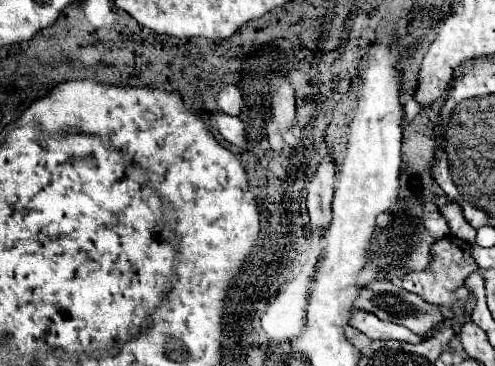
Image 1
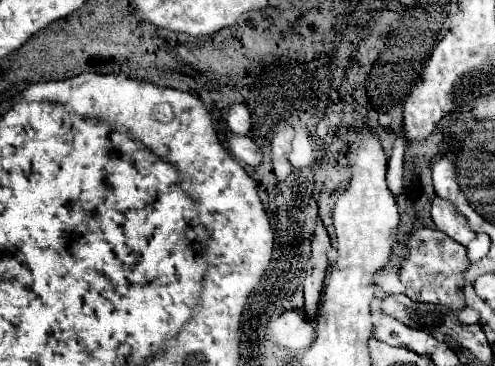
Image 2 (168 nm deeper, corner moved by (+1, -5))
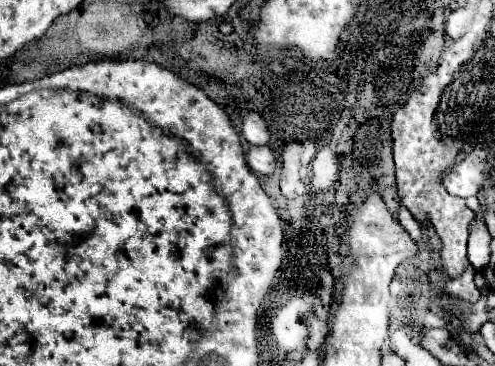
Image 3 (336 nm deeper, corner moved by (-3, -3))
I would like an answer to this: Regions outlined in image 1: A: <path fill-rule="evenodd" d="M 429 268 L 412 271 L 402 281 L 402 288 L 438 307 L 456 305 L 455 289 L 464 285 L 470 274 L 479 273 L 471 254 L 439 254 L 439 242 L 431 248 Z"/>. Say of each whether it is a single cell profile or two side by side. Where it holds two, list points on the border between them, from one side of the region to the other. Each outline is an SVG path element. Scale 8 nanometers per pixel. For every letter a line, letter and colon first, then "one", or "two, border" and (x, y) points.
A: one

